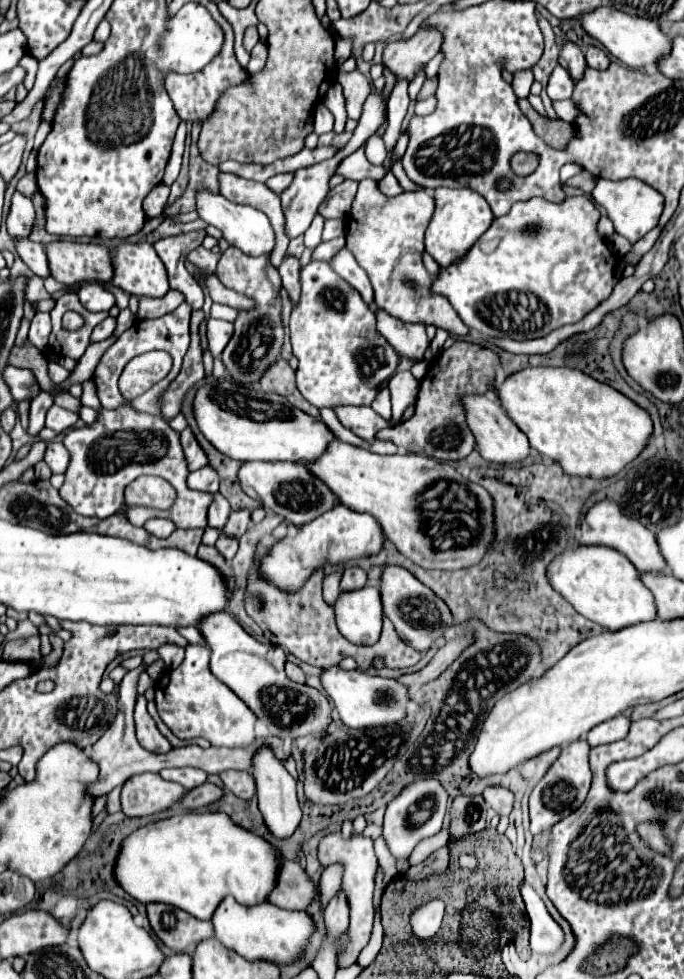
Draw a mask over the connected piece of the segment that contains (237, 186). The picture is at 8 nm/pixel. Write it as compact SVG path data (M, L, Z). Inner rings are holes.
M219 173L217 179L219 179L219 195L227 197L233 203L251 205L269 217L276 236L276 245L271 253L270 262L278 269L289 245L289 235L285 233L285 215L281 209L279 195L273 193L263 183L247 181L247 179L235 177L233 173Z

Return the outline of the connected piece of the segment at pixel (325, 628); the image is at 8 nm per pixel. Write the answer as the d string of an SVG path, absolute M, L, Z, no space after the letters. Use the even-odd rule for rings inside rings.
M261 543L257 545L257 555L255 555L255 565L253 569L247 573L247 585L245 585L245 611L247 615L263 629L263 635L267 641L279 645L279 647L287 647L289 653L293 653L299 661L305 661L309 665L315 667L323 667L323 665L337 665L341 659L345 657L353 657L359 663L359 669L369 669L371 661L381 655L385 657L387 667L391 669L407 669L413 667L423 653L411 649L405 641L401 641L391 625L391 621L387 621L387 617L383 617L383 629L381 629L381 637L375 645L371 647L357 647L353 643L349 643L339 631L337 625L333 623L333 609L331 605L325 603L323 593L321 593L321 585L323 585L323 577L325 577L325 569L317 569L313 571L309 577L309 581L305 581L303 589L297 589L295 593L287 593L281 591L279 587L275 587L273 583L269 583L263 573L261 573L261 559L269 553L269 547L263 547Z

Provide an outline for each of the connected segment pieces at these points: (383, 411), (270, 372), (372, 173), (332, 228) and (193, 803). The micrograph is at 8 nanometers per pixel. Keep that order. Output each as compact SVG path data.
M381 389L379 395L375 397L375 401L373 401L371 407L375 409L375 413L377 413L379 417L391 419L391 399L389 399L389 389Z
M279 357L279 359L263 373L261 381L257 383L257 389L283 395L293 407L297 407L297 409L301 409L303 413L309 413L311 417L319 419L319 409L315 409L313 405L307 405L307 401L303 401L303 395L299 393L299 389L297 389L297 385L295 385L295 371L291 369L289 361L285 361L283 357Z
M359 149L355 155L347 157L347 161L343 161L343 165L339 165L337 173L343 175L345 179L353 179L353 181L361 181L361 179L375 179L381 181L385 177L385 173L389 173L391 167L373 167L363 149Z
M329 219L329 221L325 221L323 241L335 239L335 237L343 237L343 235L345 235L345 221L343 219Z
M203 783L201 787L195 787L191 791L185 793L185 797L181 797L181 805L185 809L199 809L199 807L205 807L213 801L217 801L225 791L215 787L213 783Z

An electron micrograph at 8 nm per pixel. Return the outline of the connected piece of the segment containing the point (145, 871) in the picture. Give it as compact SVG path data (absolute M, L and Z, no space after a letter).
M181 813L155 823L149 823L121 841L113 879L117 885L143 905L167 903L175 905L193 917L211 919L215 907L225 895L233 895L241 905L255 905L267 901L271 885L275 885L277 873L275 849L251 831L237 827L225 813Z

